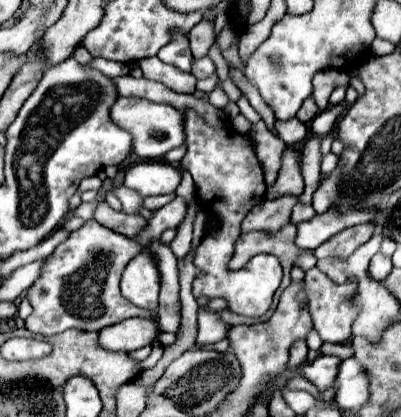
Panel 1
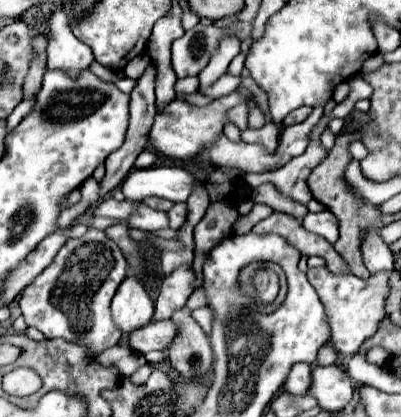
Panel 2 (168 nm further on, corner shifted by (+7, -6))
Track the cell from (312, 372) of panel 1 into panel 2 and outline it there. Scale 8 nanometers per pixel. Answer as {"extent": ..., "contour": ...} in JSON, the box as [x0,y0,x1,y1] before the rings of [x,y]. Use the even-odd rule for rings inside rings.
{"extent":[283,362,313,394],"contour":[[[303,362],[295,364],[283,384],[283,390],[291,392],[291,394],[307,394],[309,382],[311,382],[311,372],[313,372],[311,364],[303,364]]]}

